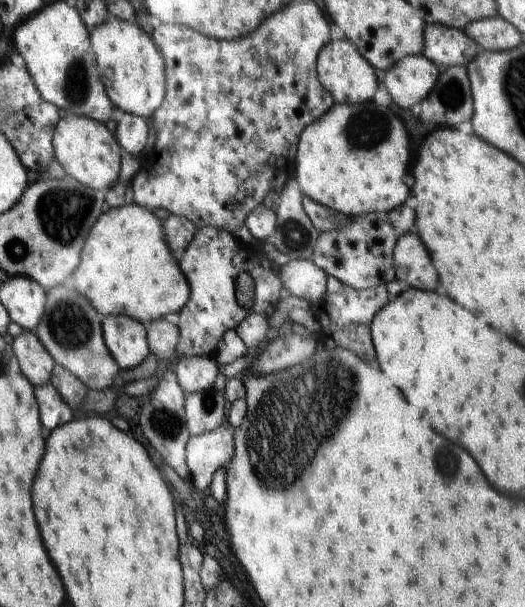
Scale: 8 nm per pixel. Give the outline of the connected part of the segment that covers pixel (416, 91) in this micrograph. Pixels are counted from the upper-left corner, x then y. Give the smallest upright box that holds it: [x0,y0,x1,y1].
[384,55,440,110]

